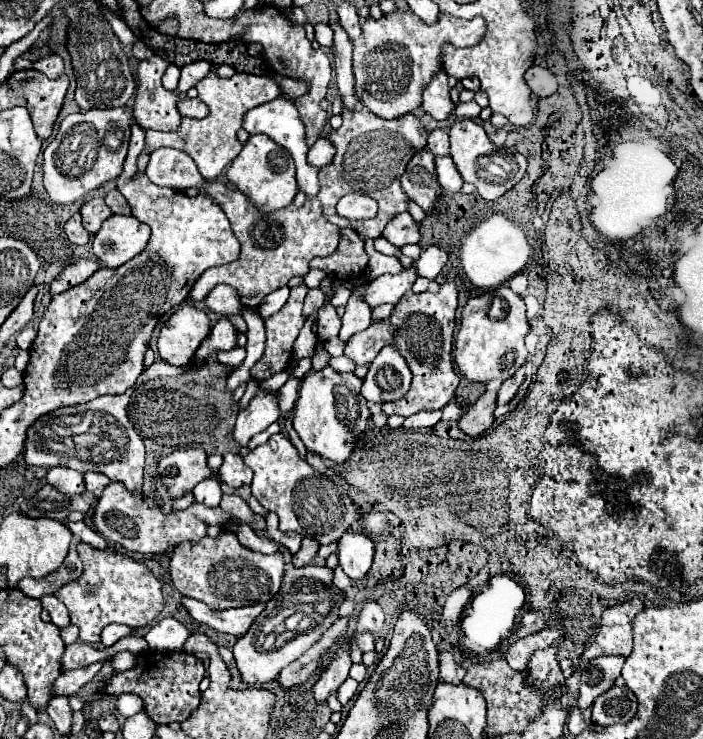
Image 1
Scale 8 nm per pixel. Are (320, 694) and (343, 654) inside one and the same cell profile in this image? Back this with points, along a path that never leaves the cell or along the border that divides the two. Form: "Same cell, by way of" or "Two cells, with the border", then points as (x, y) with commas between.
Same cell, by way of (328, 684)

